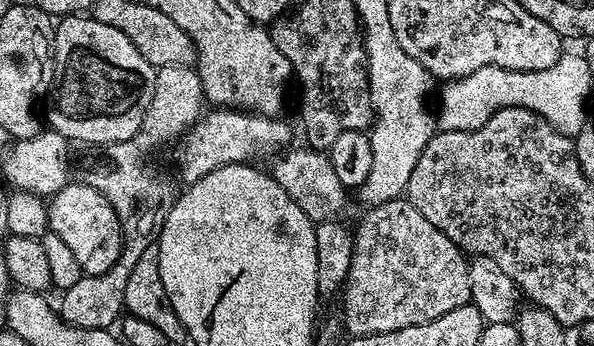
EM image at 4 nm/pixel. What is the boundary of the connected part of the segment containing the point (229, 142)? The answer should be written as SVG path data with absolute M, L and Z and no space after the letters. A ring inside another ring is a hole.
M209 109L178 143L180 151L176 154L176 162L180 165L180 174L185 178L185 183L202 180L202 176L223 166L239 162L252 164L260 160L256 158L271 159L279 155L289 145L288 137L292 134L291 128L282 119L280 116L253 114L243 110Z

